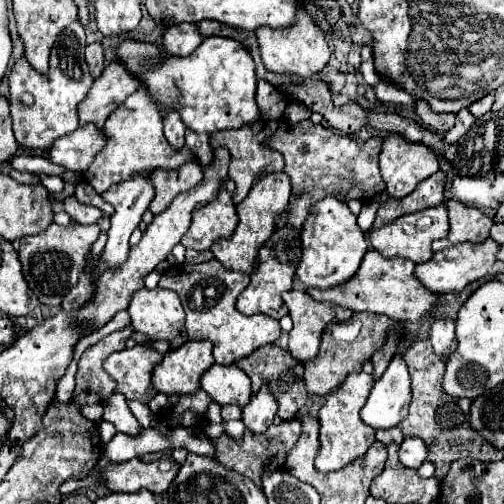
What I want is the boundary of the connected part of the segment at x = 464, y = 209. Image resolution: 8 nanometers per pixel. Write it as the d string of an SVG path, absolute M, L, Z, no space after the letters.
M448 199L446 207L448 207L448 219L450 219L450 233L448 233L448 237L434 241L432 251L440 251L450 245L464 243L464 241L482 243L488 239L488 233L492 227L490 217L486 217L482 211L468 207L454 199Z

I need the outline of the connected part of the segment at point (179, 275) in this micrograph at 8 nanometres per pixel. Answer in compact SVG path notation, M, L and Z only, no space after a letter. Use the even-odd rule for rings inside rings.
M216 259L200 263L200 271L168 271L160 279L162 289L172 289L178 293L182 307L186 311L186 333L188 339L208 339L214 343L214 361L218 365L232 365L236 359L248 357L260 345L274 343L280 337L280 323L268 315L242 315L236 311L236 299L244 287L248 287L250 277L242 271L228 271Z

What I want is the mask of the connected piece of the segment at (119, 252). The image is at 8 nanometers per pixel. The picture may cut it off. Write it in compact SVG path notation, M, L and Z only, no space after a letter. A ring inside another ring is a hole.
M150 169L150 171L140 171L140 173L136 173L134 177L122 181L122 183L112 185L108 191L105 191L101 195L110 205L114 205L116 211L114 211L114 215L110 217L108 243L106 243L106 247L104 247L104 251L102 251L102 257L100 257L100 259L102 259L102 263L100 263L100 273L108 271L108 269L114 267L114 265L124 263L124 259L128 257L128 249L130 249L128 239L130 239L132 231L138 227L138 223L142 221L142 215L144 215L144 211L148 209L150 201L154 199L154 187L152 187L152 183L148 183L148 181L150 181L150 175L152 175L152 169Z

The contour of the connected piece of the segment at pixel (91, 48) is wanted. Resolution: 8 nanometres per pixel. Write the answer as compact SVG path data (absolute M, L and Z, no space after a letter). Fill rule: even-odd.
M92 43L86 47L86 63L88 63L92 77L100 77L104 69L104 49L100 43Z

